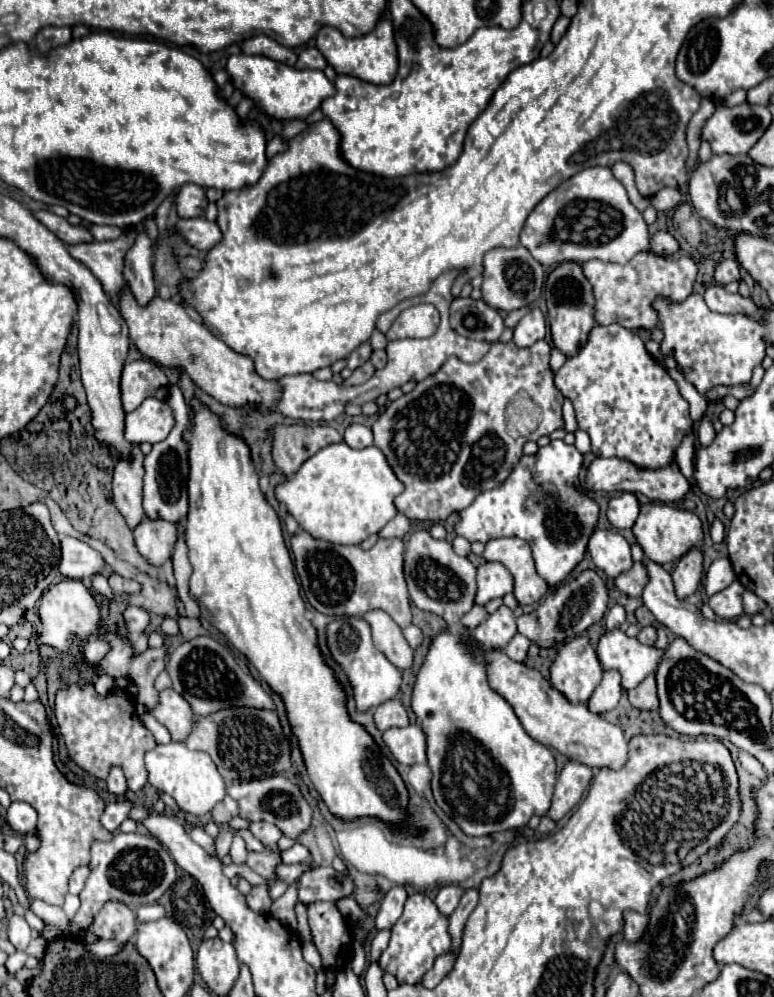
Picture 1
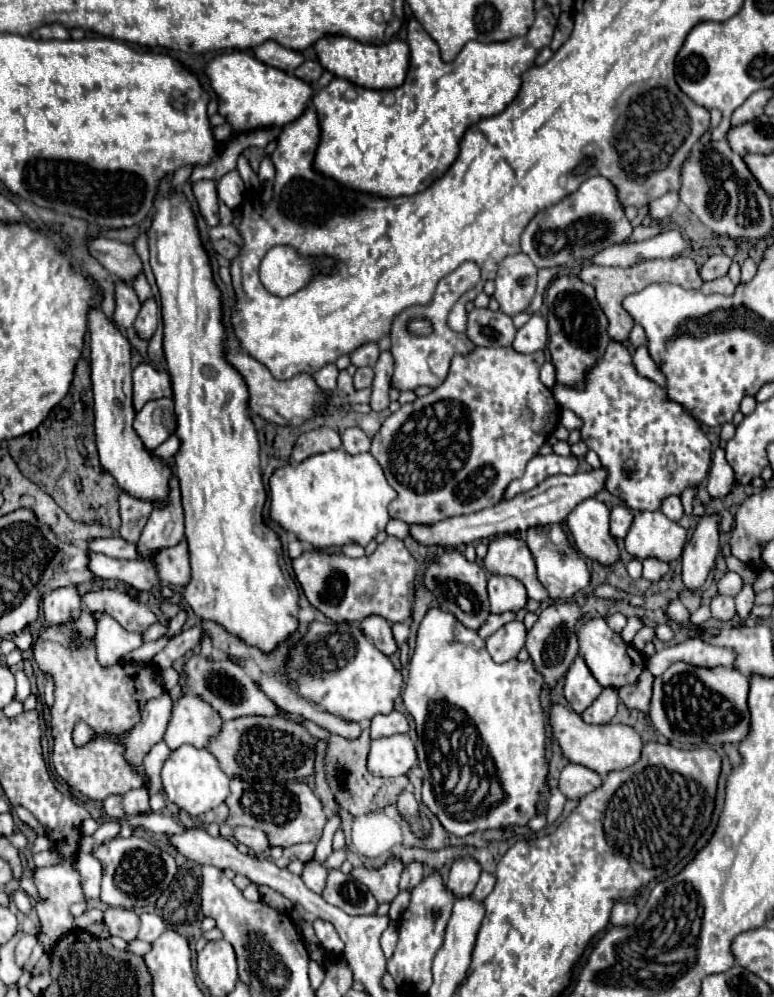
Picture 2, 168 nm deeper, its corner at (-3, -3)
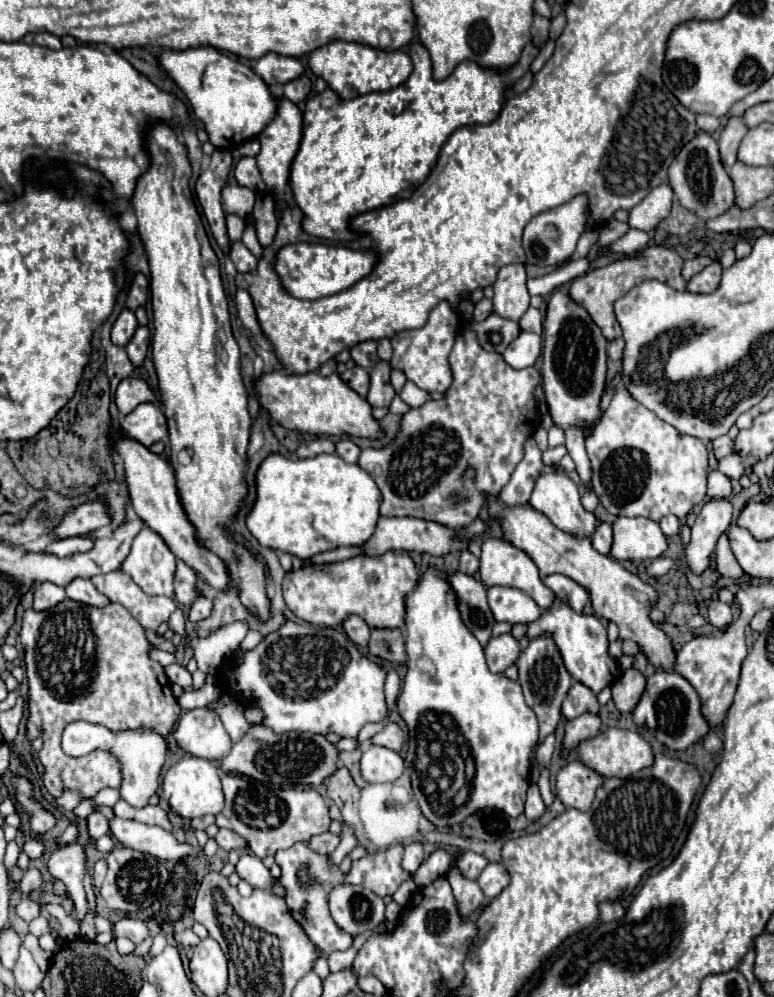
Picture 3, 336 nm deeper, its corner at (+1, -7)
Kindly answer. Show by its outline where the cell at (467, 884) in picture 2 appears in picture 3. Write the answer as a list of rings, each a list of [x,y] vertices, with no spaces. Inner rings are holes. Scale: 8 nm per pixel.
[[[464,851],[456,857],[454,867],[460,871],[460,875],[464,875],[466,879],[478,879],[478,875],[482,873],[482,869],[488,865],[486,857],[472,853],[472,851]]]

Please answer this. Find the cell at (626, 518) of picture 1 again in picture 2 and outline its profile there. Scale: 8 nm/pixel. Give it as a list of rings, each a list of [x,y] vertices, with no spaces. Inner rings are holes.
[[[624,505],[614,507],[612,513],[610,513],[610,535],[614,539],[624,539],[628,529],[630,529],[632,519],[634,519],[634,515],[628,507],[624,507]]]

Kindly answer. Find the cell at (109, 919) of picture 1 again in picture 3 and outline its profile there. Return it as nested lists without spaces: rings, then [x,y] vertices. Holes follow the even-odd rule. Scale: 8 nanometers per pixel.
[[[124,917],[114,923],[114,937],[128,937],[132,943],[138,945],[148,937],[148,929],[146,929],[144,921]]]

